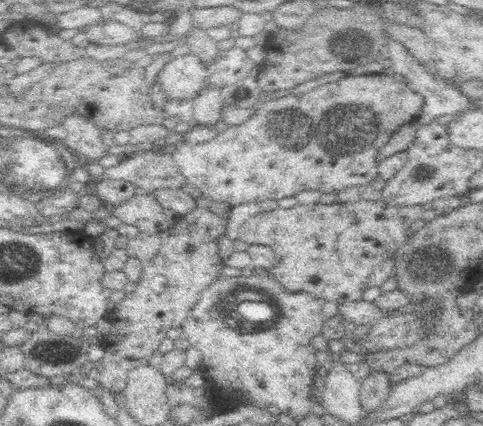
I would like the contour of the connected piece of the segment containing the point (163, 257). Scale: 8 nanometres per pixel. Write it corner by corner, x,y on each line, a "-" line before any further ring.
197,207
179,216
167,230
140,234
134,238
125,238
119,234
114,239
117,249
127,249
135,257
133,262
140,268
141,275
137,283
130,287
131,291
127,290
125,299
116,303
110,313
110,321
119,331
111,331
111,342
105,345
105,355
97,363
97,367
89,371
89,377
93,379
99,377
97,373
105,375
97,381
107,389
107,393
113,391
115,395
115,389
126,385
127,371
153,361
163,339
168,337
167,333
184,325
183,321
188,319
189,311
199,301
201,291
215,282
221,269
224,271
224,261
221,260
219,247
215,243
217,239
224,238
225,223
225,217
221,219
211,211

